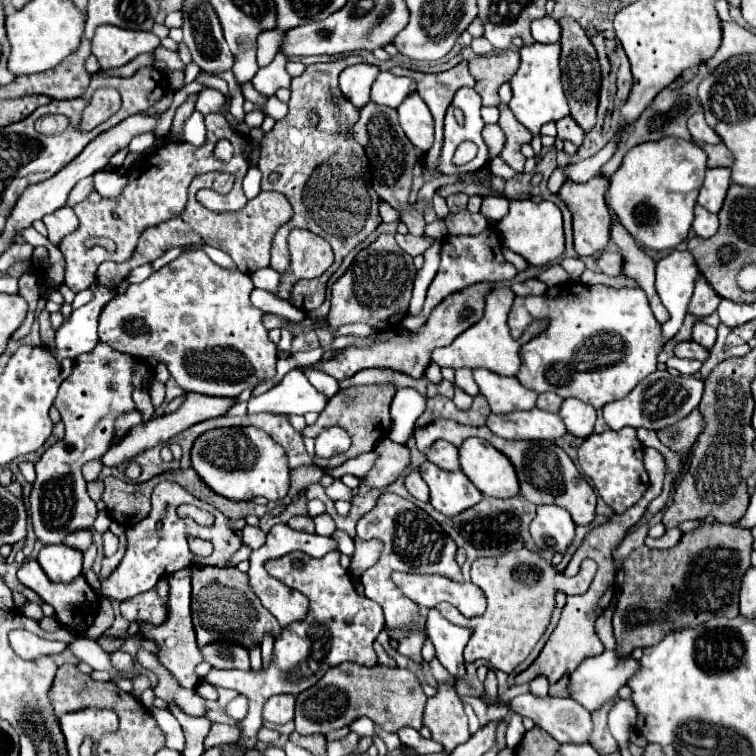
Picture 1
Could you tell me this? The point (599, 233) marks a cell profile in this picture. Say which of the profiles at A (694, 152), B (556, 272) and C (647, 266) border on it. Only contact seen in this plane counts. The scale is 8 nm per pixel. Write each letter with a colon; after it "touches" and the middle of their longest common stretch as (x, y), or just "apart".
A: touches (605, 196)
B: apart
C: touches (609, 228)

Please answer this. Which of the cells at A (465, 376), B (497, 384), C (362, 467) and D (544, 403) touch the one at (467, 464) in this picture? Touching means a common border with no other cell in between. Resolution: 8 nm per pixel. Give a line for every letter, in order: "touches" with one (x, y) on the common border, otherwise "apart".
A: apart
B: apart
C: apart
D: apart

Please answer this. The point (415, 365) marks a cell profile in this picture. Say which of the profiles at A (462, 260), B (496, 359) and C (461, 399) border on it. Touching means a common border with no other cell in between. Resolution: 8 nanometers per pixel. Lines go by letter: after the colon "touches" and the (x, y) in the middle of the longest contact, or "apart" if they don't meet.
A: touches (446, 297)
B: touches (467, 328)
C: apart

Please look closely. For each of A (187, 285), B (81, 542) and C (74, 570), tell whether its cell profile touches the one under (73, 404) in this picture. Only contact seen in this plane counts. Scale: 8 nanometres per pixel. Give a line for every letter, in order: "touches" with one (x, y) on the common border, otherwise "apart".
A: touches (116, 349)
B: touches (74, 531)
C: touches (53, 544)

